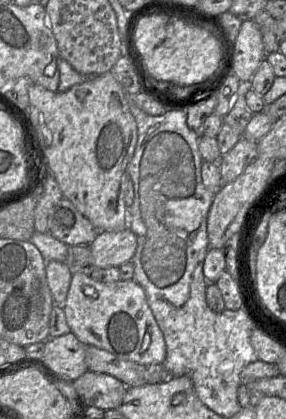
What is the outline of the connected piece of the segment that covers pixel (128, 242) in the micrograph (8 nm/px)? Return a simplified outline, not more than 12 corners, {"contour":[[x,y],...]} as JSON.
{"contour":[[128,227],[99,231],[89,246],[93,267],[131,261],[137,237]]}

